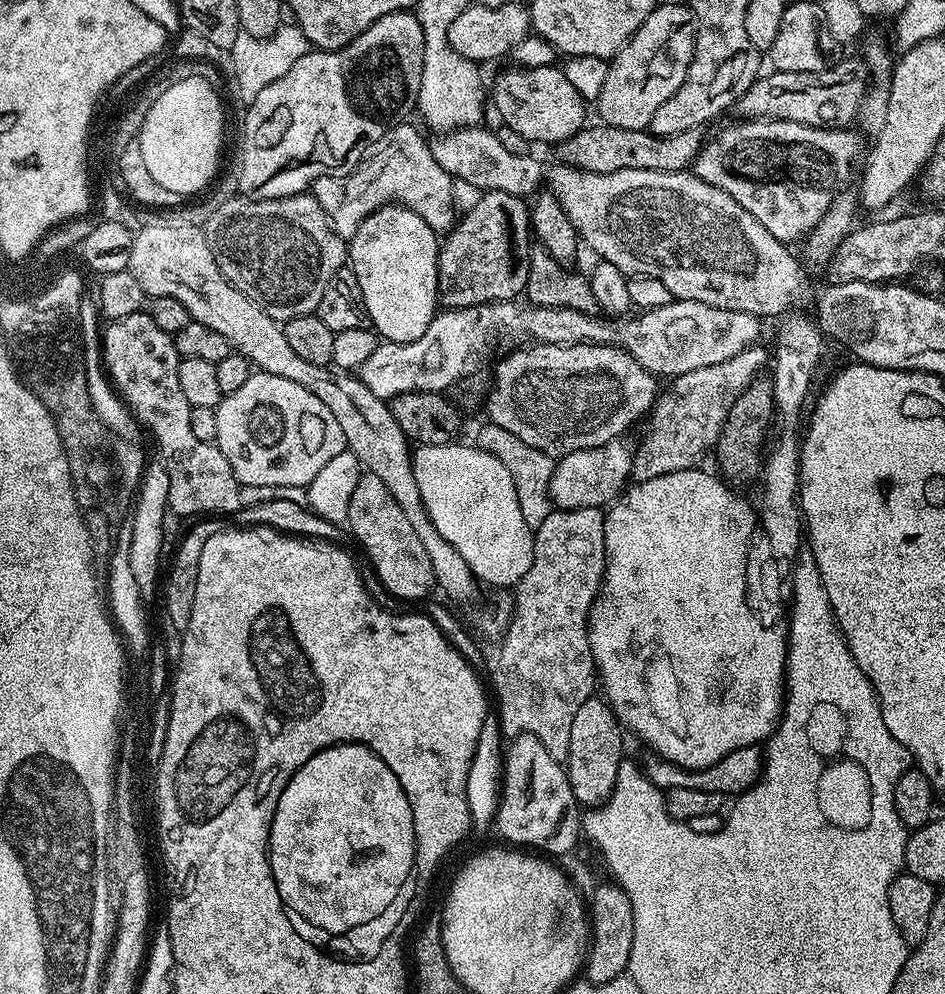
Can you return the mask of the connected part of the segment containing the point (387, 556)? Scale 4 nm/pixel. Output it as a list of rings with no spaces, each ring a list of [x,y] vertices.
[[[365,471],[361,475],[360,481],[354,489],[354,494],[351,495],[346,524],[350,532],[350,527],[352,527],[357,542],[364,547],[364,552],[368,555],[368,560],[372,563],[377,578],[394,595],[401,596],[404,600],[420,600],[431,588],[434,588],[430,554],[426,554],[418,534],[414,534],[414,526],[410,526],[410,518],[406,518],[406,514],[402,514],[402,506],[398,506],[398,502],[394,502],[394,494],[390,494],[390,490],[386,490],[386,482],[382,482],[382,478],[378,478],[373,472]]]

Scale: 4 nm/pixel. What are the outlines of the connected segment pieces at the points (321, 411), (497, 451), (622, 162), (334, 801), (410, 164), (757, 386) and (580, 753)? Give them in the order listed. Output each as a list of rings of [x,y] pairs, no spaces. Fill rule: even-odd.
[[[253,371],[252,377],[239,390],[221,400],[216,417],[218,434],[215,445],[222,450],[226,462],[230,462],[241,485],[286,486],[304,490],[330,458],[346,449],[342,426],[338,426],[334,414],[326,410],[326,402],[314,398],[306,386],[298,386],[298,382],[290,382],[290,378],[278,378],[278,374]]]
[[[489,420],[485,421],[484,425],[477,430],[476,436],[472,440],[475,447],[486,450],[498,457],[506,470],[509,471],[510,478],[513,479],[514,488],[517,491],[518,506],[521,507],[522,518],[535,532],[538,526],[542,526],[542,522],[554,510],[549,488],[550,480],[557,465],[555,457],[546,454],[545,451],[535,449],[534,446],[527,445],[516,435]]]
[[[596,122],[596,125],[579,128],[568,140],[561,140],[558,145],[559,159],[572,168],[580,168],[583,172],[610,174],[618,170],[658,170],[659,172],[682,172],[693,167],[696,155],[704,146],[705,133],[698,128],[682,130],[682,134],[666,134],[655,136],[651,130],[622,130],[612,128],[609,124]]]
[[[331,740],[331,744],[360,744],[360,748],[336,748],[336,752],[316,756],[316,760],[292,780],[292,788],[284,792],[280,812],[276,812],[276,832],[272,832],[276,880],[284,882],[282,878],[286,878],[286,892],[298,894],[296,890],[314,886],[314,870],[318,870],[314,866],[324,864],[326,876],[322,876],[322,886],[326,888],[322,888],[322,892],[328,890],[332,898],[328,898],[326,904],[308,898],[308,910],[300,912],[308,912],[312,920],[320,920],[320,924],[330,928],[338,924],[337,931],[380,916],[388,904],[396,904],[396,920],[400,920],[400,908],[404,908],[404,896],[400,896],[400,892],[404,892],[404,880],[408,880],[412,844],[420,844],[420,828],[414,821],[416,808],[404,804],[396,780],[392,780],[392,776],[400,776],[400,772],[394,771],[382,750],[371,748],[368,740]],[[364,788],[378,792],[374,806],[360,796]],[[284,858],[296,862],[296,870],[284,870]]]
[[[401,122],[388,129],[388,135],[380,141],[375,151],[365,155],[360,165],[349,176],[319,176],[312,184],[310,192],[322,206],[322,210],[326,210],[334,231],[345,238],[351,238],[360,223],[383,204],[406,206],[414,210],[414,214],[418,214],[418,218],[422,218],[426,226],[430,226],[437,234],[444,234],[458,220],[458,212],[453,203],[453,185],[454,177],[435,161],[429,141],[426,138],[424,140],[423,134],[412,125],[412,122]]]
[[[759,376],[752,380],[750,386],[738,396],[730,408],[727,421],[724,423],[722,434],[716,440],[714,457],[720,463],[719,475],[733,485],[748,484],[759,477],[762,472],[762,453],[766,448],[764,435],[769,432],[775,417],[775,400],[773,384],[766,376]]]
[[[594,694],[582,702],[582,706],[578,706],[574,722],[570,725],[570,754],[566,761],[568,781],[574,790],[577,805],[599,806],[610,798],[614,790],[614,778],[618,778],[618,766],[626,756],[623,735],[625,733],[620,720],[607,699]]]

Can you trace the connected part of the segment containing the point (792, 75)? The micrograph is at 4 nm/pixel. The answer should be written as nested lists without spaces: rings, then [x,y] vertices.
[[[837,59],[817,72],[769,71],[757,76],[734,105],[735,115],[758,120],[802,122],[815,128],[842,128],[853,123],[866,93],[869,91],[870,69],[863,59]]]

